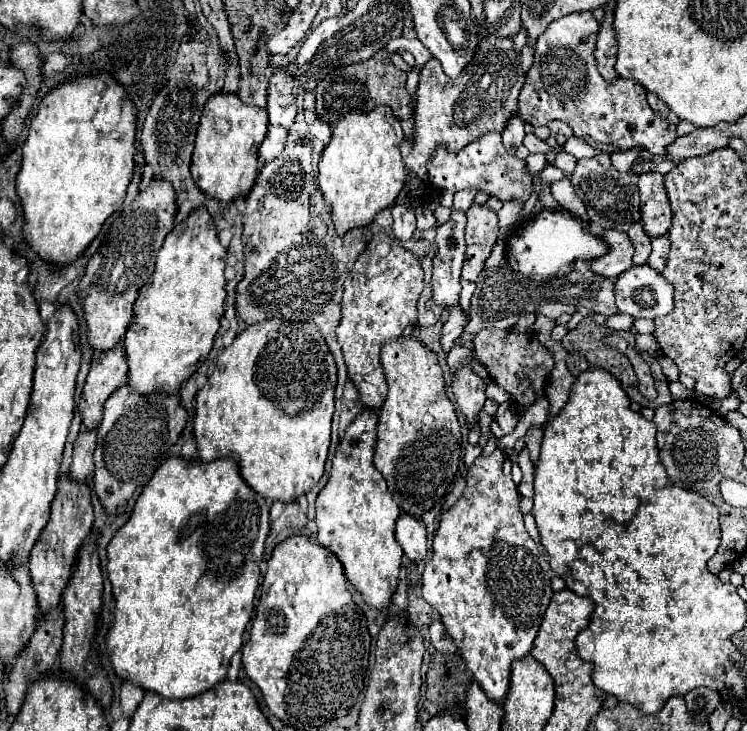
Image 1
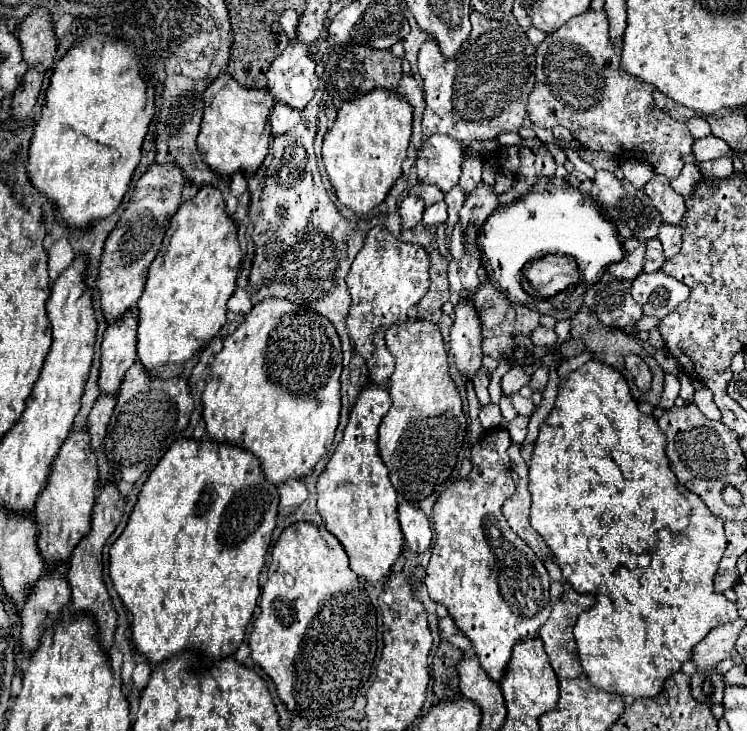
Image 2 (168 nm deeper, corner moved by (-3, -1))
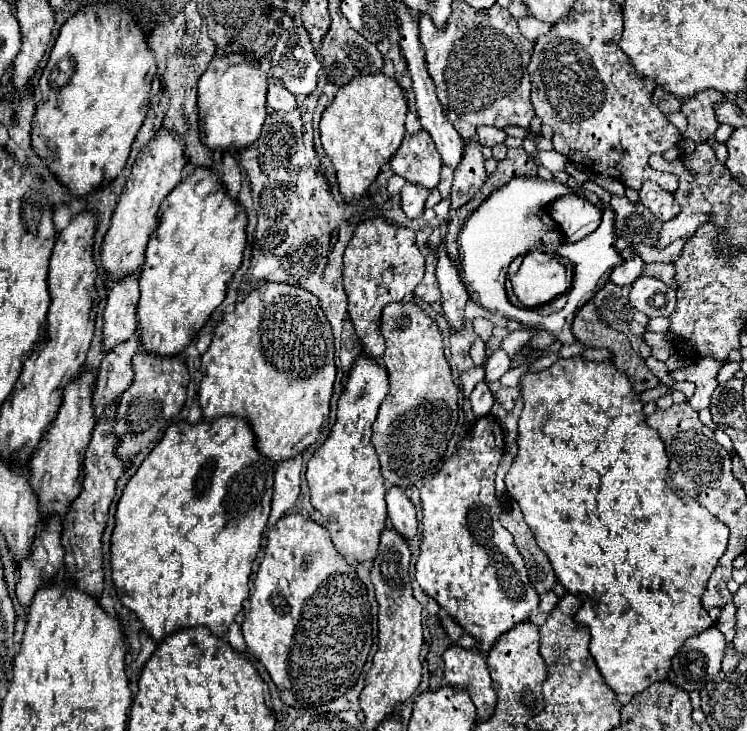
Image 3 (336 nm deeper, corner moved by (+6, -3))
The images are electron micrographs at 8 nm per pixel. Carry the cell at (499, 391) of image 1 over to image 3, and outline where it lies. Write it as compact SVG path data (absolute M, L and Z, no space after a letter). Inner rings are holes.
M583 356L573 358L559 358L553 366L547 370L541 370L537 374L527 372L521 378L523 384L523 412L519 416L519 436L517 436L517 456L513 466L509 468L505 476L505 486L509 496L513 496L523 512L523 518L527 526L531 528L539 548L547 554L549 562L553 564L553 570L557 574L557 580L567 588L571 594L587 594L587 602L579 608L575 620L579 624L585 624L589 628L591 640L589 640L589 652L597 662L597 668L601 670L605 682L613 688L613 692L623 694L637 694L649 688L653 682L667 680L671 670L671 660L677 654L677 650L685 644L687 638L701 634L703 630L713 626L713 620L701 606L701 596L707 586L707 580L711 572L715 570L719 558L723 556L729 540L729 528L719 522L707 508L703 508L697 500L687 496L685 492L671 486L671 478L667 474L669 458L665 454L665 446L659 438L659 434L645 424L643 414L643 402L641 396L631 388L629 378L619 372L611 362L591 362Z

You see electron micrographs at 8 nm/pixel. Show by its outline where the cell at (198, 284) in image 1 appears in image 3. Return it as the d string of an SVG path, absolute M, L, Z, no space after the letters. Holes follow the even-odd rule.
M195 168L195 172L189 178L181 180L181 184L177 184L167 194L159 210L159 226L151 234L151 240L147 244L145 264L139 278L141 300L137 306L137 332L141 336L145 352L153 352L159 356L175 356L181 354L183 348L187 348L193 342L199 328L209 320L211 312L223 302L227 282L241 266L247 242L245 228L245 206L225 192L219 176L213 174L209 168Z

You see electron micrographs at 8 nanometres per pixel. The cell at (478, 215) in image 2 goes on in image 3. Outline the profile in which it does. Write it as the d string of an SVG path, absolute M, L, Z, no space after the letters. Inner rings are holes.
M465 140L463 160L459 162L459 168L455 168L455 180L451 186L451 210L457 210L465 202L469 202L487 180L483 166L485 158L481 150L483 146L477 140Z

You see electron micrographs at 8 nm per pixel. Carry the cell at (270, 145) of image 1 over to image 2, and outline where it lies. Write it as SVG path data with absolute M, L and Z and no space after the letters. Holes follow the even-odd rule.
M276 104L276 106L274 106L274 112L272 112L272 118L270 118L272 136L278 138L278 136L286 134L286 132L292 130L298 122L300 122L300 112L298 112L298 110L292 110L292 108L288 108L288 106Z

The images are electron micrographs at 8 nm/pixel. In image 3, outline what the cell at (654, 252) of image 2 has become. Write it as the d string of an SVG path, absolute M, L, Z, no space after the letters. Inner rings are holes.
M653 262L653 264L647 264L645 270L643 270L645 276L655 276L657 280L665 282L667 286L671 288L679 288L679 284L675 284L675 268L671 264L663 264L663 262Z

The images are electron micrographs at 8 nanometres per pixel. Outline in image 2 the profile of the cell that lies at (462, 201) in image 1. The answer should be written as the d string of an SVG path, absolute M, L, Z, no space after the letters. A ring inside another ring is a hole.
M468 152L466 162L462 164L462 176L460 176L460 186L464 190L464 194L472 194L472 190L476 190L476 186L482 184L482 162Z

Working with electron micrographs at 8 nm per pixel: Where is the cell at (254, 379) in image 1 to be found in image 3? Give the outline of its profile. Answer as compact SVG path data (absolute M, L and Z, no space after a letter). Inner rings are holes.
M265 282L257 286L215 326L211 346L201 360L203 380L199 386L199 402L203 418L213 420L223 414L247 418L257 436L259 452L269 456L273 462L295 458L321 436L329 418L329 398L335 382L335 352L331 324L315 294L283 282Z

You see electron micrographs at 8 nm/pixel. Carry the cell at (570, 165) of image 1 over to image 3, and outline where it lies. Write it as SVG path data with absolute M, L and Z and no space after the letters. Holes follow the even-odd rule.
M539 152L539 162L547 168L547 170L551 170L551 172L557 172L557 170L563 170L565 168L565 164L567 164L567 160L563 160L563 156L559 156L557 152Z

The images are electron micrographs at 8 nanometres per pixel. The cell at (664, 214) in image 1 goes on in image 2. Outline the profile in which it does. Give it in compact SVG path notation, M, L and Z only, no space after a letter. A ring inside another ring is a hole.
M652 176L652 180L644 186L644 192L650 196L654 206L660 210L664 224L678 224L684 214L684 198L676 194L670 182L664 176Z

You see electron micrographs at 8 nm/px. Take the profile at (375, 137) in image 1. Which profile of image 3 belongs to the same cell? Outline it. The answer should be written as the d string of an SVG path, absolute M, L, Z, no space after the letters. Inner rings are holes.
M385 74L357 76L351 84L345 84L335 94L333 102L323 110L321 116L321 144L331 158L341 196L351 202L365 194L365 190L375 182L381 166L401 146L405 136L405 114L407 100L403 88Z

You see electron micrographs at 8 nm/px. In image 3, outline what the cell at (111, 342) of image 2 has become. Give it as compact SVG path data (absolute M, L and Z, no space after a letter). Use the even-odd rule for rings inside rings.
M139 270L109 286L109 300L103 312L103 350L109 352L119 342L125 342L137 330L139 302Z

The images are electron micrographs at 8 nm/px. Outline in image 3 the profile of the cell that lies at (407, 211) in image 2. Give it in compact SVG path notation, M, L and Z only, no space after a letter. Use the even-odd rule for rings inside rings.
M407 182L401 190L401 208L409 218L417 218L423 214L423 204L429 196L429 190L419 186L419 184L411 184Z

